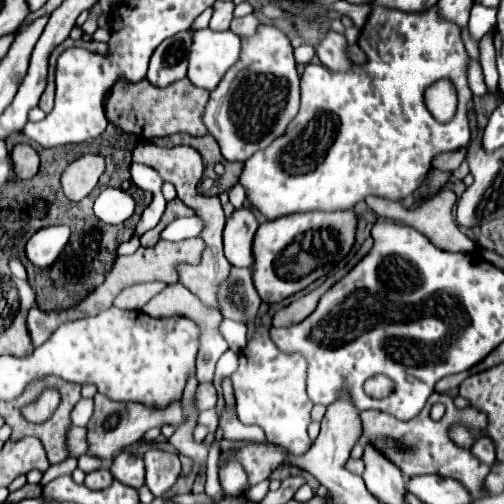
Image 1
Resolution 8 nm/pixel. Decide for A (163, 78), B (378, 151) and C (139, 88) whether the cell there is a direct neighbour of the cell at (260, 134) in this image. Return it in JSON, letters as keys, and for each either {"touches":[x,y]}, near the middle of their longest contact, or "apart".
{"A":"apart","B":{"touches":[287,125]},"C":{"touches":[204,112]}}

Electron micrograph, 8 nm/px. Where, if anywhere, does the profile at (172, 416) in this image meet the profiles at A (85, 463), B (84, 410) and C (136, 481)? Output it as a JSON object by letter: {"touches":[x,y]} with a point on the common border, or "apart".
{"A":{"touches":[97,456]},"B":{"touches":[93,412]},"C":{"touches":[116,454]}}

